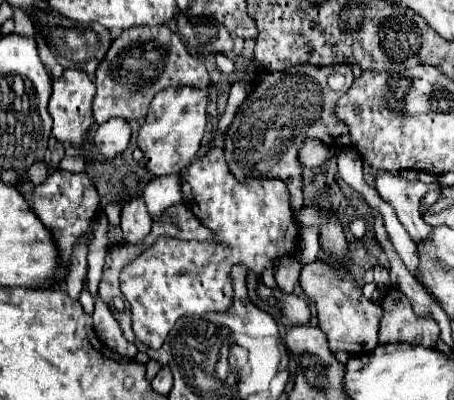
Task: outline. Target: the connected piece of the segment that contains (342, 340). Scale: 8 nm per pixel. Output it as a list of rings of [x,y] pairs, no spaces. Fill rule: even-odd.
[[[323,259],[307,263],[301,269],[299,285],[303,289],[303,295],[315,303],[319,327],[325,331],[329,339],[329,349],[333,353],[347,351],[355,355],[363,351],[373,351],[377,347],[377,327],[381,319],[381,307],[361,295],[361,285],[351,275],[351,269],[347,265]]]

